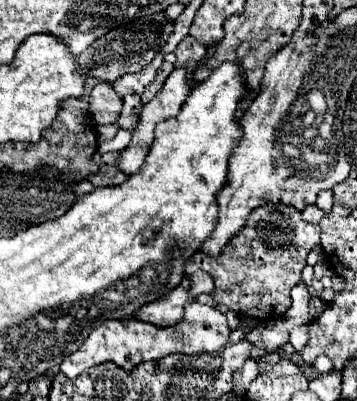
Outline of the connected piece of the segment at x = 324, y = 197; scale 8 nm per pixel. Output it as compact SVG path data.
M331 190L322 191L318 194L315 205L325 213L330 212L333 206L333 193Z

